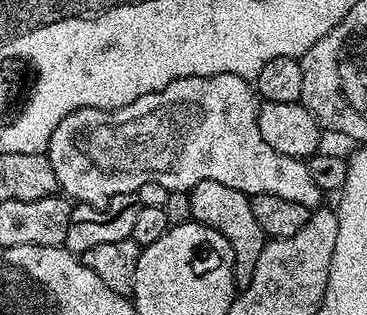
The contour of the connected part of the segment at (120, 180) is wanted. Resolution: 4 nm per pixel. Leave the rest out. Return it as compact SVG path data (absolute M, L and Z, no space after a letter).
M234 75L183 77L171 81L171 85L159 89L155 93L141 95L135 101L131 101L131 105L123 105L113 111L91 109L90 107L81 107L77 111L72 111L67 117L63 117L59 121L59 125L55 125L55 129L49 138L47 154L51 161L51 169L55 169L58 188L70 200L77 203L104 203L106 199L116 195L134 194L139 189L139 185L147 185L148 183L163 185L163 189L167 189L169 192L189 192L195 185L199 185L199 181L220 181L222 185L231 185L231 189L239 189L244 195L250 197L254 195L274 195L275 197L283 197L286 201L299 201L299 205L307 205L311 209L320 208L323 193L315 185L314 179L311 178L308 162L304 159L287 157L283 153L275 153L275 149L271 149L271 145L267 145L267 141L263 141L263 137L259 133L259 121L257 120L258 106L259 99L255 94L254 84L243 77L235 77Z

